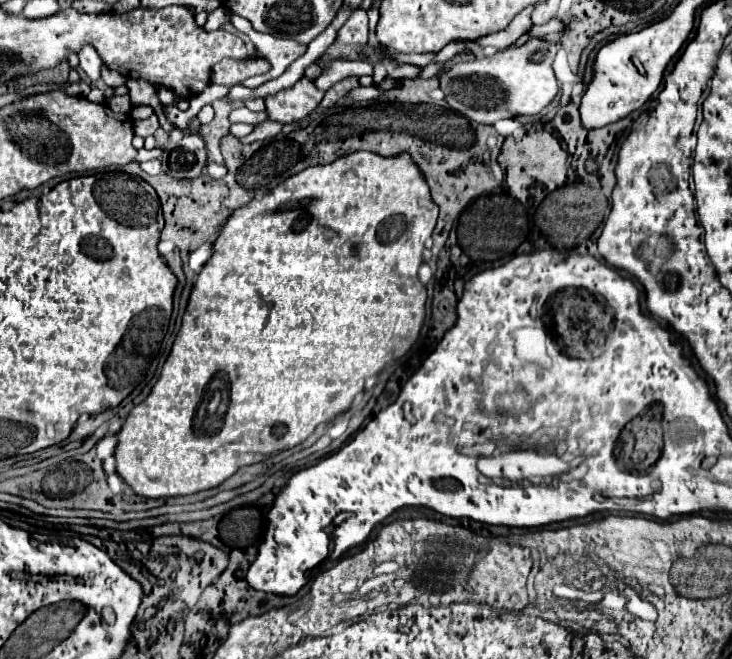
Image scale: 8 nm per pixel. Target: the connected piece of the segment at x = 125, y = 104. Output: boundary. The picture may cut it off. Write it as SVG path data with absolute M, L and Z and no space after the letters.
M111 95L107 99L107 107L115 113L129 113L131 111L131 99L129 99L129 95Z

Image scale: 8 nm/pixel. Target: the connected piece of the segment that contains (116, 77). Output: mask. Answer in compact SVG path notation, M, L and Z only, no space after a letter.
M105 65L101 68L101 79L112 88L125 85L126 78L122 76L119 72L109 69Z

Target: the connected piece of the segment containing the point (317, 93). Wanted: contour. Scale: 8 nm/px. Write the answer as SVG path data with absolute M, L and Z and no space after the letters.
M301 77L295 85L281 89L275 95L265 97L267 117L277 123L295 123L305 119L309 113L317 109L325 91L317 89L313 79Z

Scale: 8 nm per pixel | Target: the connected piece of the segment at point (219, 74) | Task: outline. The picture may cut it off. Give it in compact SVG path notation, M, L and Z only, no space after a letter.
M253 57L253 59L245 59L245 61L223 59L213 67L211 83L233 87L239 81L243 81L247 77L253 77L253 75L267 73L269 69L271 69L271 65L269 65L269 61L265 57Z

